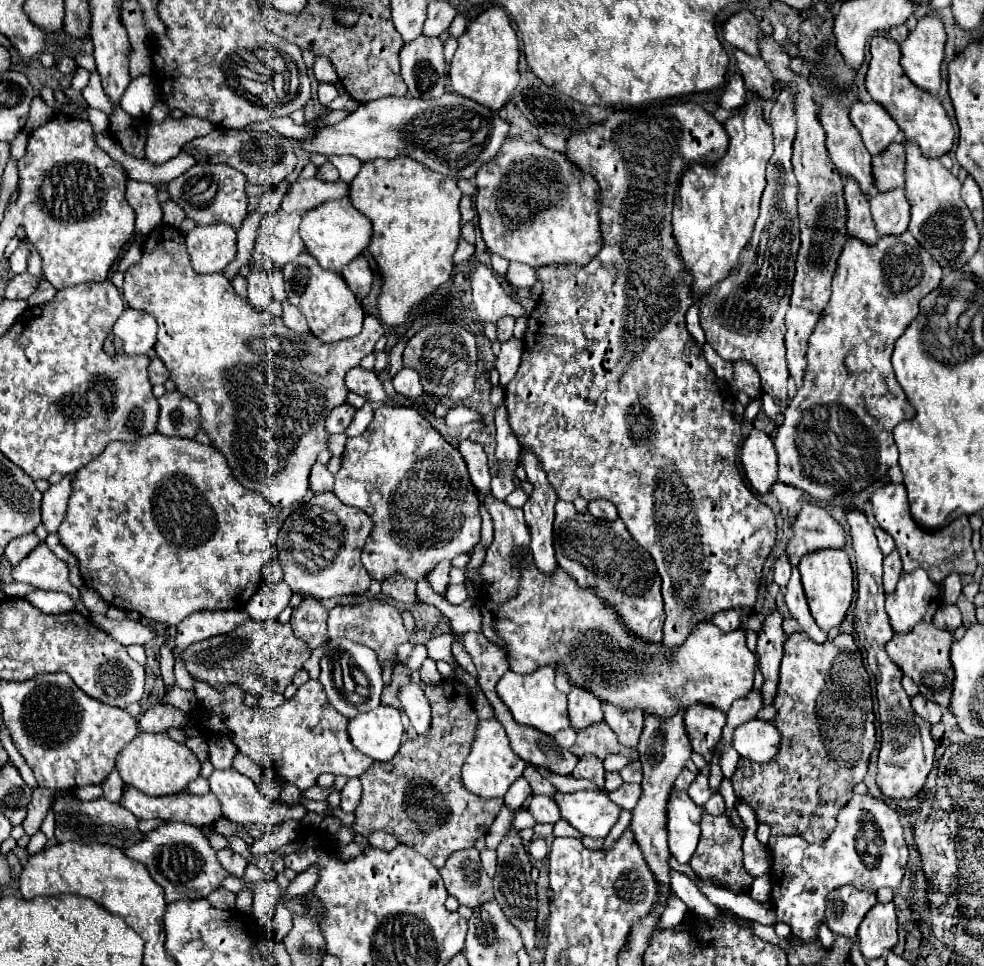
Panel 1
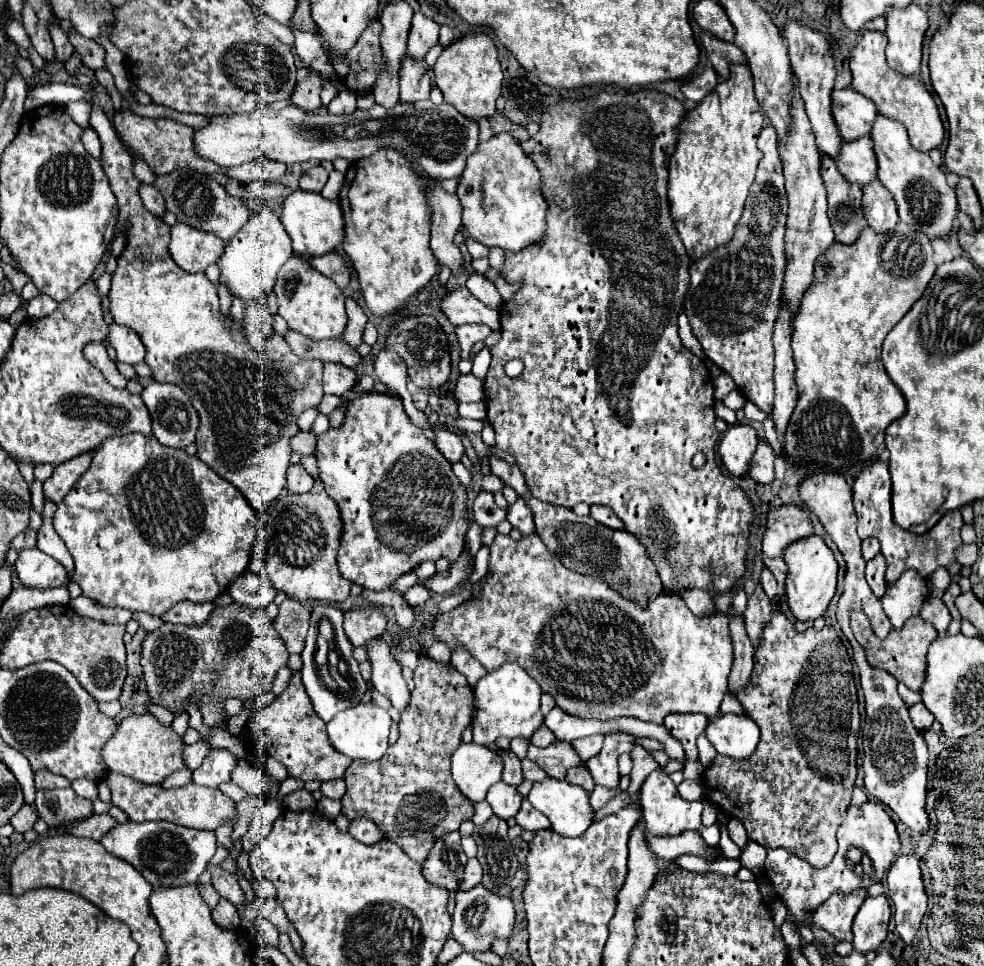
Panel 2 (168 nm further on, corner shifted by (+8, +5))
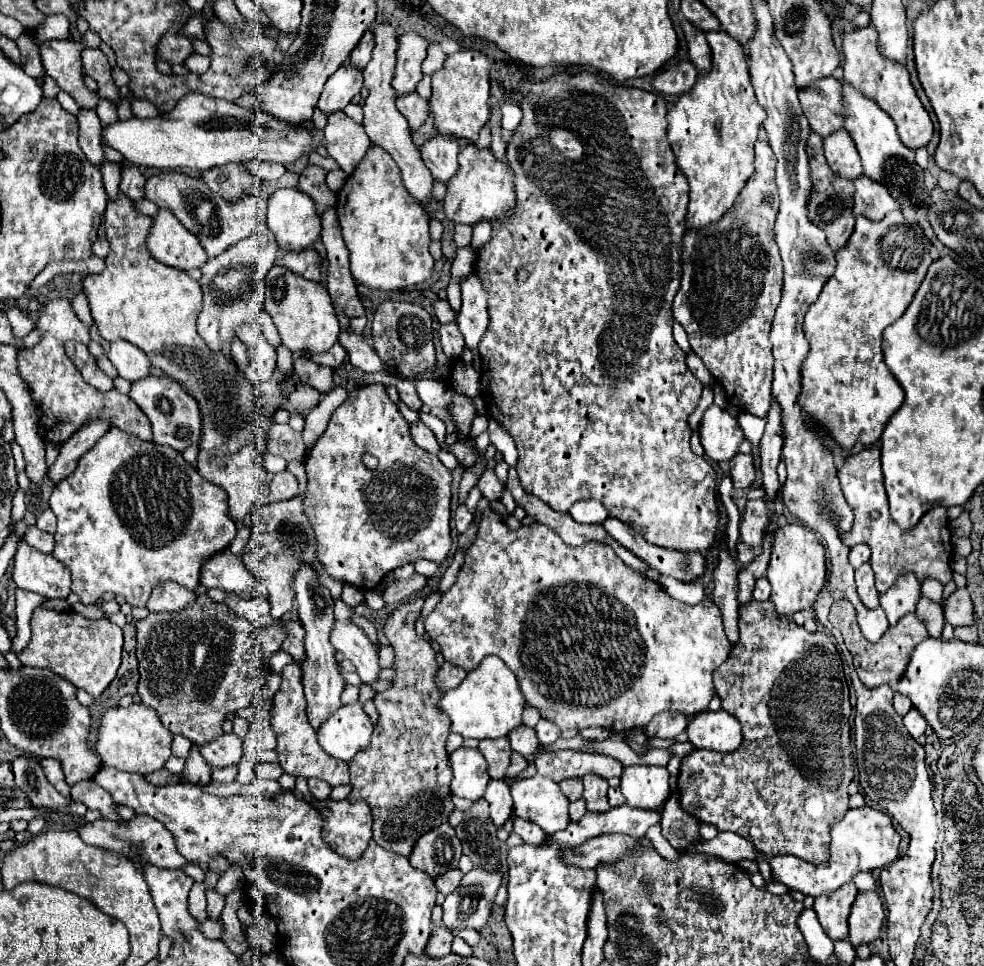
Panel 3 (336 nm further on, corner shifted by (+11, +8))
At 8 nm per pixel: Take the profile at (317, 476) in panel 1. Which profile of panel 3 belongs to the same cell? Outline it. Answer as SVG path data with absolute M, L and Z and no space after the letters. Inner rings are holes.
M279 472L271 480L271 500L289 500L299 492L299 480L291 472Z

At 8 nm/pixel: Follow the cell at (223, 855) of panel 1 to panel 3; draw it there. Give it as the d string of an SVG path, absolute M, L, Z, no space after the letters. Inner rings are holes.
M209 888L207 890L207 914L211 918L219 918L223 906L225 906L225 896L221 896L215 888Z

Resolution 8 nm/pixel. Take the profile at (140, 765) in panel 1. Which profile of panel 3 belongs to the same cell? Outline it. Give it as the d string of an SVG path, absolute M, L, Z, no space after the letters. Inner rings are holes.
M133 704L129 708L111 708L103 714L95 750L105 766L113 766L123 772L151 774L165 768L165 762L171 758L171 740L173 734L161 724L153 708L145 704Z

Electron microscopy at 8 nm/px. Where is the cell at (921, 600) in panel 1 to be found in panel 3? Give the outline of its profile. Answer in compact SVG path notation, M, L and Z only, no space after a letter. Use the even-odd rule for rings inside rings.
M913 572L899 576L899 580L881 594L881 608L887 614L889 624L897 624L897 620L909 612L913 612L917 600L921 598L921 584Z

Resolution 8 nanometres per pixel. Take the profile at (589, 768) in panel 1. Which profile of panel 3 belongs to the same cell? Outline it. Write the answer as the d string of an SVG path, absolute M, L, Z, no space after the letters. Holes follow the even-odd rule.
M567 778L559 786L561 786L561 792L565 792L565 796L569 796L571 802L575 802L583 796L583 780L581 778Z

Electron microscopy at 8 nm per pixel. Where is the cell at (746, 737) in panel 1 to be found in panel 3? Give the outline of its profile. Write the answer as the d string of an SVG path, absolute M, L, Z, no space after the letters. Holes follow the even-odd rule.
M707 710L693 716L687 734L689 742L695 748L717 752L735 752L743 742L739 720L735 716L729 716L729 712L725 710Z

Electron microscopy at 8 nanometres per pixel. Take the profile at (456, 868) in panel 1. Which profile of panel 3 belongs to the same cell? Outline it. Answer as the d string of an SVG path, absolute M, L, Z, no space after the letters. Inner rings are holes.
M441 824L417 840L413 856L409 856L413 868L427 872L431 878L457 868L461 858L461 840L451 824Z

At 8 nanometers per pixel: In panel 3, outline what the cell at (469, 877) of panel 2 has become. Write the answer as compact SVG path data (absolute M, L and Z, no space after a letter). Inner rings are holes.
M449 870L449 872L445 872L445 874L441 874L441 876L437 876L435 878L435 884L437 884L437 890L441 892L441 894L451 894L457 886L459 886L459 882L461 882L461 878L463 878L465 874L461 872L461 870Z

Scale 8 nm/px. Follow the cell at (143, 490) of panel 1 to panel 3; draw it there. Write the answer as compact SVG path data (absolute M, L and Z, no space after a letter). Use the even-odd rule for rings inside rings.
M111 428L79 460L75 472L55 486L49 508L57 516L53 556L69 568L73 578L71 590L83 604L97 604L105 594L113 594L123 596L131 606L145 608L153 588L169 580L197 590L205 560L229 548L237 536L237 524L229 516L227 492L223 488L201 478L177 450L143 442L119 428Z

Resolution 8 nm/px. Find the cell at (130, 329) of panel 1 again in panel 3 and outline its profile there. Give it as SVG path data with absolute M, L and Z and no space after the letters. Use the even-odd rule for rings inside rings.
M127 340L111 342L111 350L109 350L107 358L113 362L119 376L129 382L145 378L151 368L151 362L145 356L145 352Z

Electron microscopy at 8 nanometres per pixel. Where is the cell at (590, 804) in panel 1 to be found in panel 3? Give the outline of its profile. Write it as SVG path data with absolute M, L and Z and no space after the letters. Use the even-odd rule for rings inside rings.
M541 774L511 782L511 796L513 816L533 820L545 834L555 834L571 824L569 798L561 792L557 782Z

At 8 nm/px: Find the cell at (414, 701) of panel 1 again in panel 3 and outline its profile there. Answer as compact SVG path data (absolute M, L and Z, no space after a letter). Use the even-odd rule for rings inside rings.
M335 620L331 642L339 652L345 654L345 658L355 664L357 674L365 684L373 684L379 680L379 646L367 638L365 630L361 630L353 622Z

